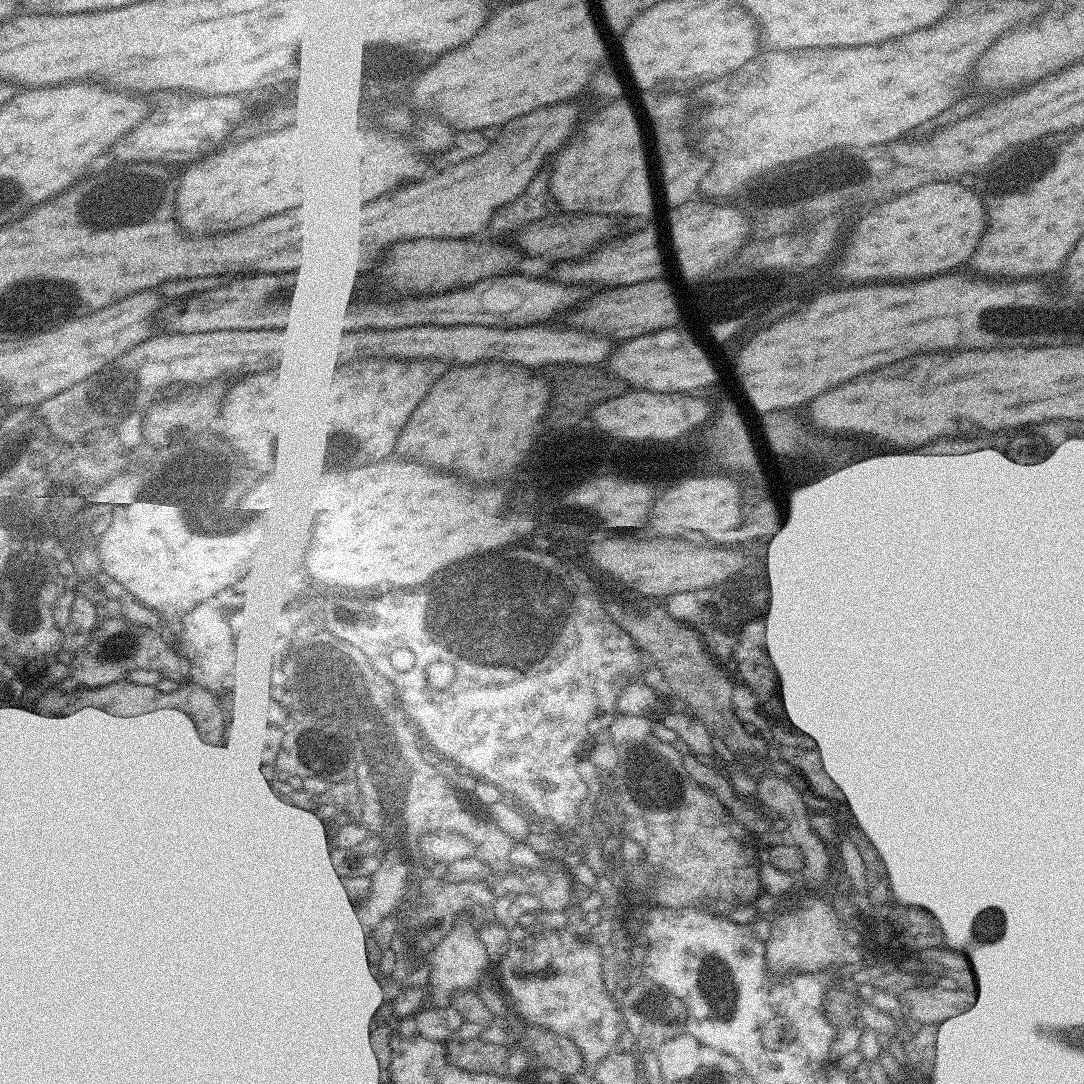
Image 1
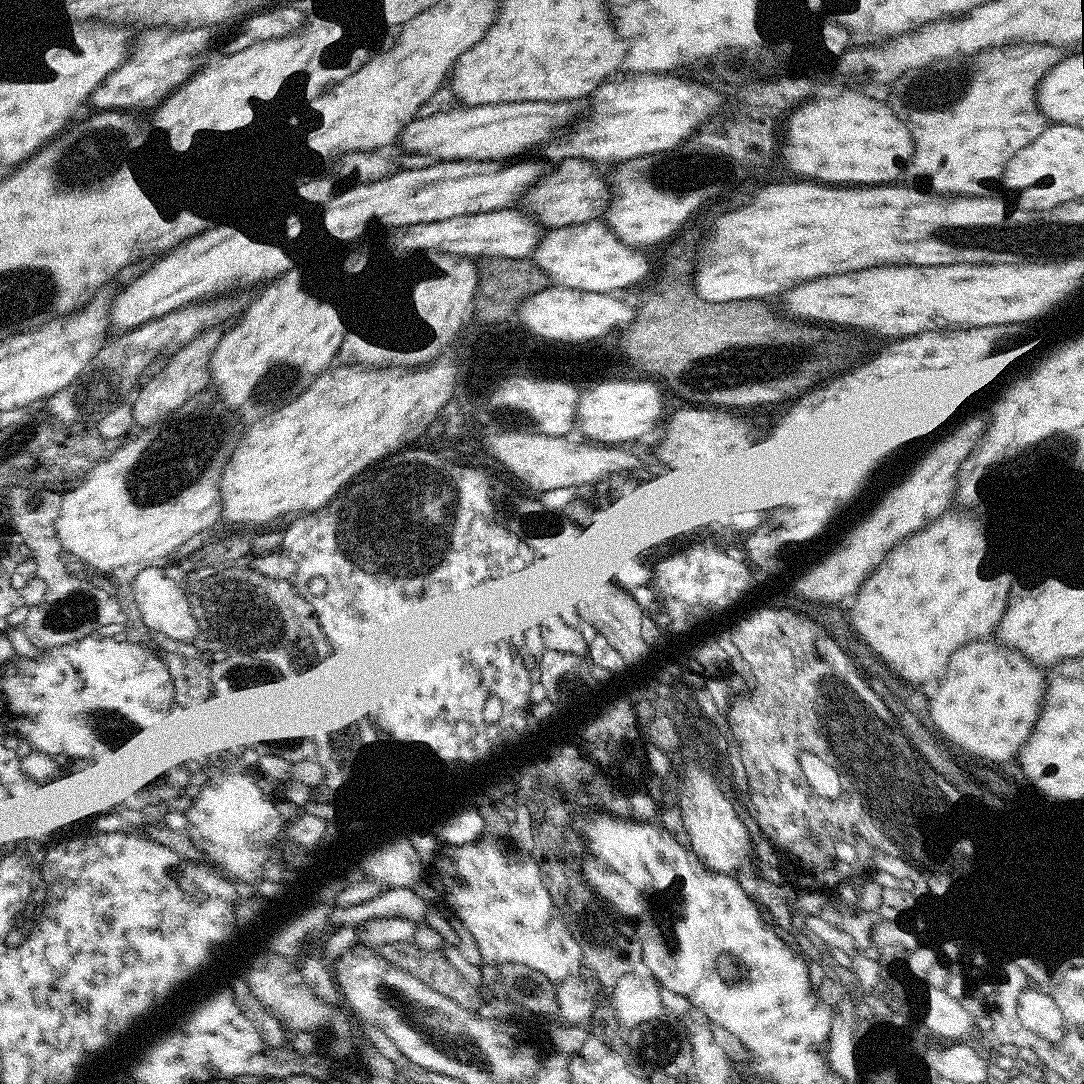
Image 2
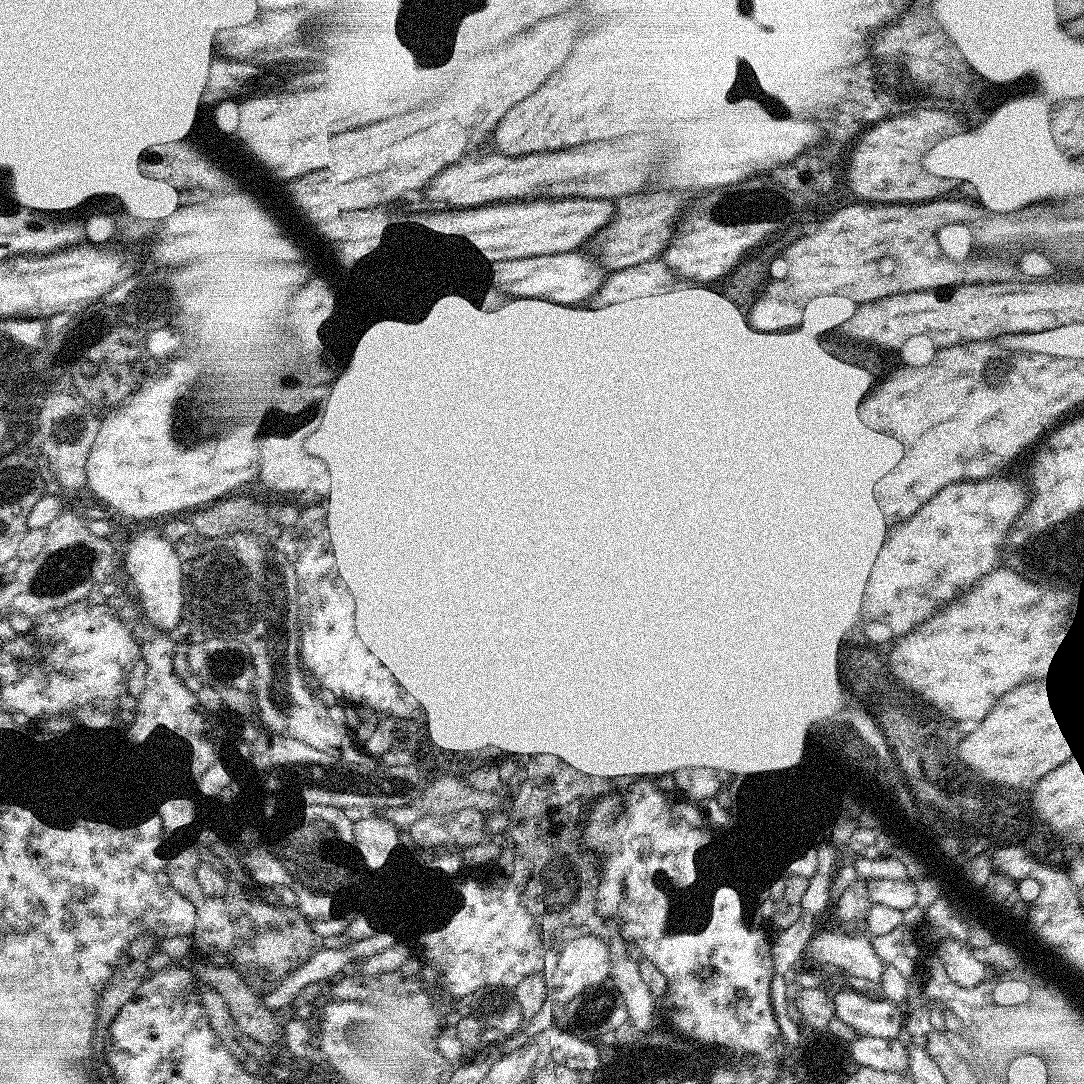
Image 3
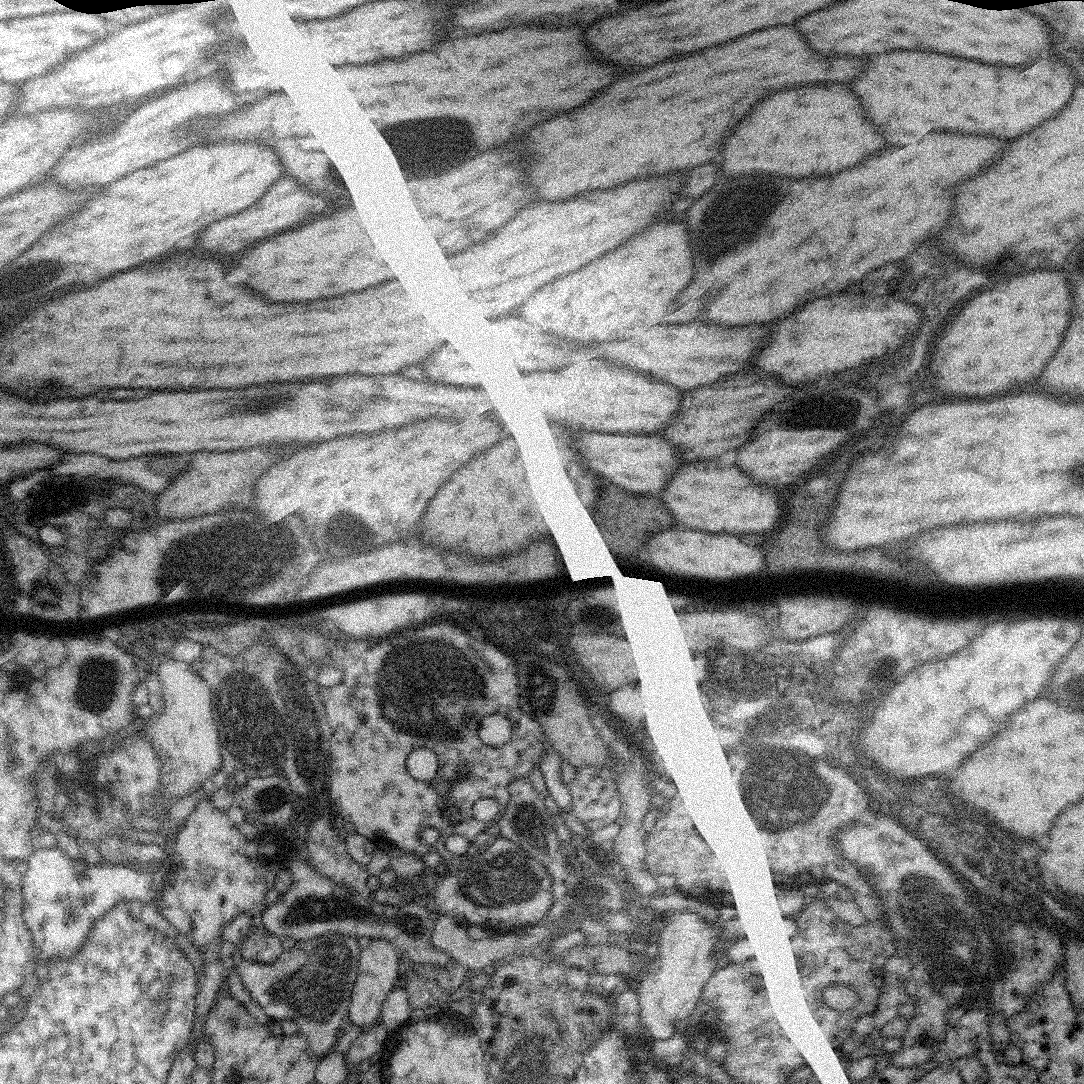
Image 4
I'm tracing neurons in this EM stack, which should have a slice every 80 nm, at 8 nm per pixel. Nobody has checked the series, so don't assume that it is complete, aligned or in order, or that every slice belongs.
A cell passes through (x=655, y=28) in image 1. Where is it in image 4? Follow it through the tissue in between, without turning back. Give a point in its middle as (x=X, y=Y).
(x=818, y=129)

